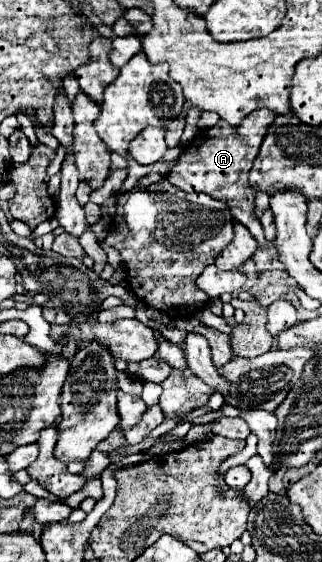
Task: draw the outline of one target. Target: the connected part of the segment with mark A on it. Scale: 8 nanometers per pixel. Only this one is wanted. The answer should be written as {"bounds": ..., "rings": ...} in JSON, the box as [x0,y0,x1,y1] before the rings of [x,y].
{"bounds":[166,109,272,247],"rings":[[[256,109],[248,117],[242,119],[240,125],[232,127],[226,121],[218,121],[212,129],[202,129],[196,133],[196,137],[186,145],[182,151],[178,163],[174,169],[166,175],[166,179],[176,185],[178,189],[192,193],[208,193],[210,197],[224,201],[230,207],[230,213],[234,215],[236,221],[240,221],[252,237],[256,235],[256,241],[260,247],[266,247],[268,241],[264,239],[264,229],[260,225],[254,225],[256,215],[254,215],[254,199],[256,199],[256,189],[248,181],[248,173],[252,169],[252,161],[258,153],[260,141],[264,139],[264,133],[272,121],[272,111],[268,109]]]}

